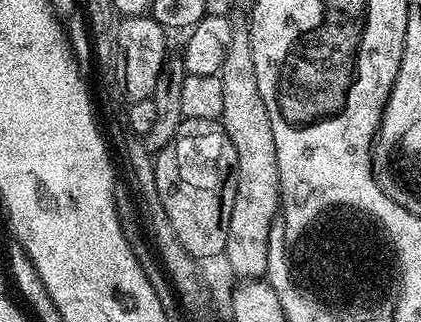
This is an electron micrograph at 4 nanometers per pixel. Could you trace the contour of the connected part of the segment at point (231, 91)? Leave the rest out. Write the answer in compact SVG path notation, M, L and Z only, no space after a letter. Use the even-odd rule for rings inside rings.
M234 25L231 48L223 58L219 73L223 84L223 112L219 121L227 136L231 136L231 144L235 144L237 157L235 204L231 208L231 224L227 228L223 258L229 261L238 279L257 280L268 268L269 230L279 218L281 189L271 116L267 116L263 96L259 96L259 84L255 84L255 59L251 56L249 31L244 25Z

